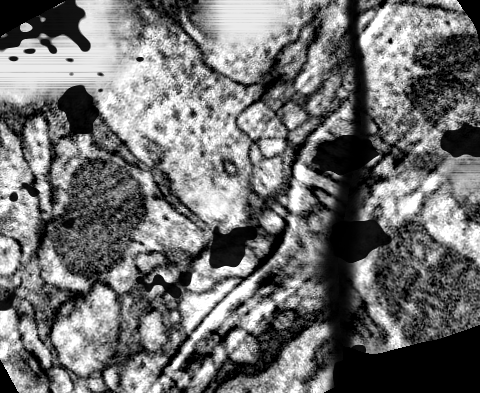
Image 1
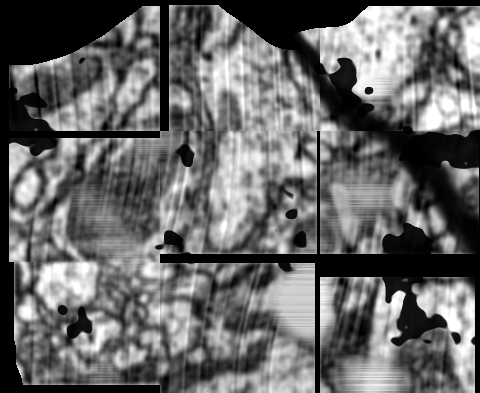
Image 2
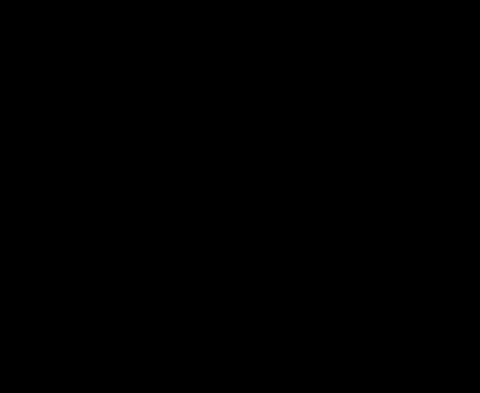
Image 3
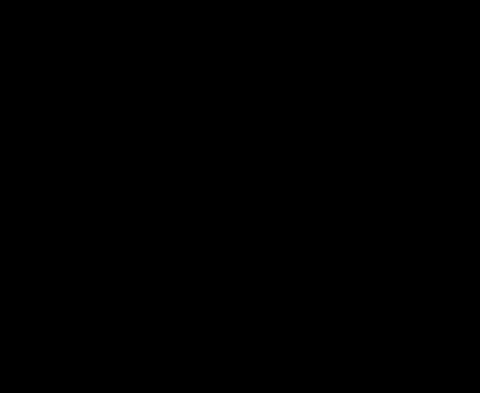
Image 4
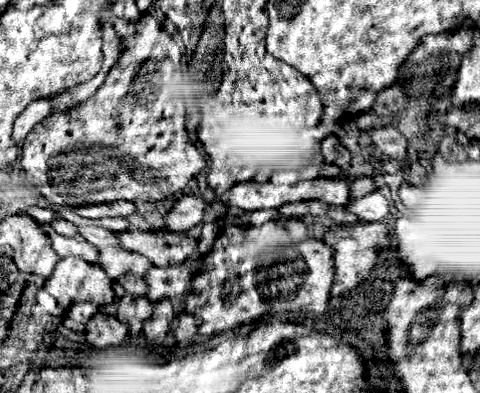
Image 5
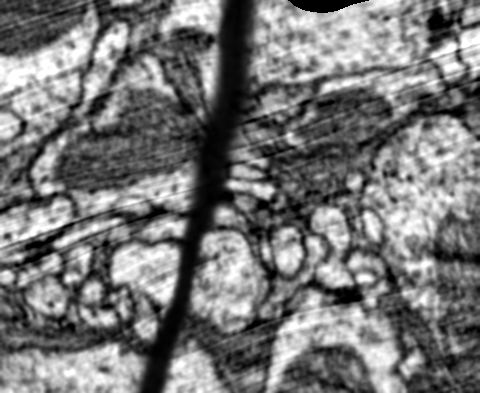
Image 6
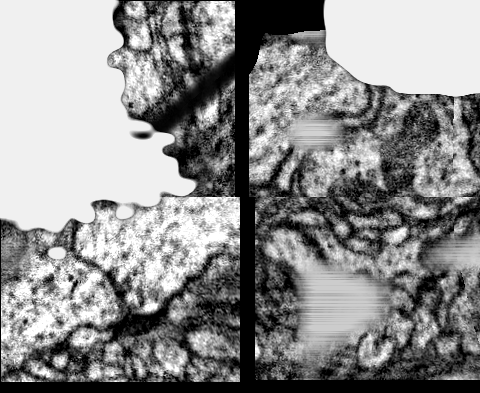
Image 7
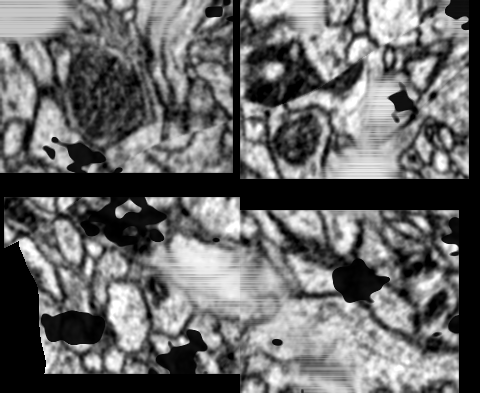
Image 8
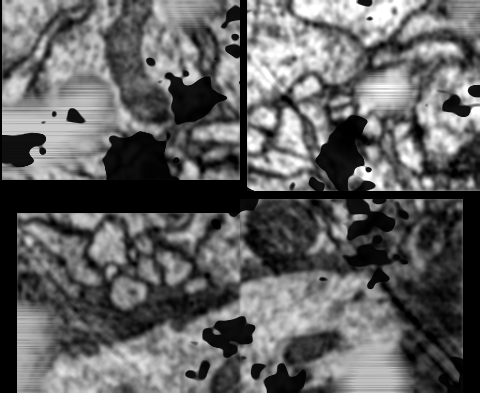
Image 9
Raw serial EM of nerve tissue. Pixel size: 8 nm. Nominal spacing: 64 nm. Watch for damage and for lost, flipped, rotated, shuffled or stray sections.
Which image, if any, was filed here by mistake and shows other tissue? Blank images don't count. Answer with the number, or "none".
8

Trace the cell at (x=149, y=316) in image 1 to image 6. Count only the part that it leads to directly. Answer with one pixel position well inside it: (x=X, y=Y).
(x=78, y=256)

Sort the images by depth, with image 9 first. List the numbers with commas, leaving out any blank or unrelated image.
9, 7, 5, 2, 1, 6

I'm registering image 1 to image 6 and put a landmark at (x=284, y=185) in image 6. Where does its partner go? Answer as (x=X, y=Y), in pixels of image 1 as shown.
(x=305, y=134)

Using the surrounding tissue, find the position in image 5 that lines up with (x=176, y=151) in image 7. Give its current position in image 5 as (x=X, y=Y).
(x=444, y=351)

